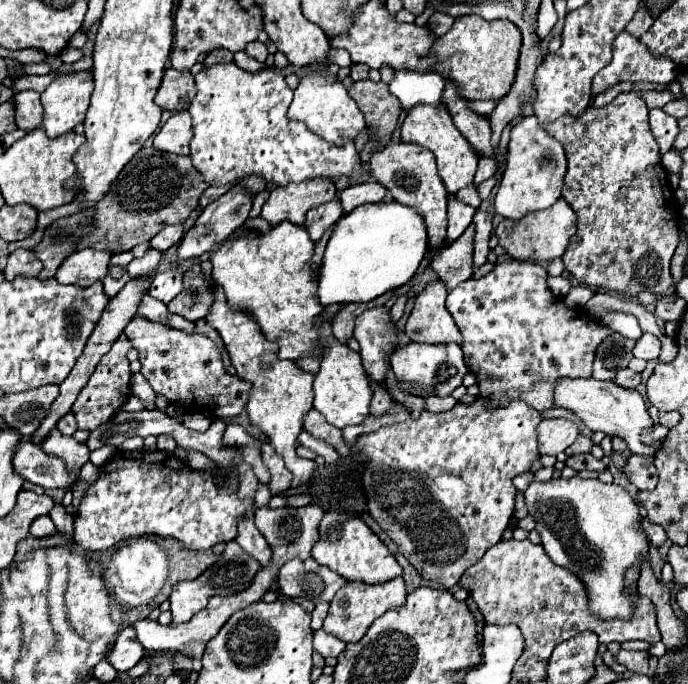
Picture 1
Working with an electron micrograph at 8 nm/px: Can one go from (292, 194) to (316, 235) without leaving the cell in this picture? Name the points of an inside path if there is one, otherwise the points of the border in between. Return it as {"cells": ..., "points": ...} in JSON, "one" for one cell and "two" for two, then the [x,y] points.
{"cells":"two","points":[[304,225],[306,214],[310,208],[324,205],[338,195]]}

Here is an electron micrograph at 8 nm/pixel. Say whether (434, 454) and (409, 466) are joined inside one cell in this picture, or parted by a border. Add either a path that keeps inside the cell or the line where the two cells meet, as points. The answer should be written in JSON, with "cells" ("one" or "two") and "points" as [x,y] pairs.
{"cells":"one","points":[[422,456]]}

